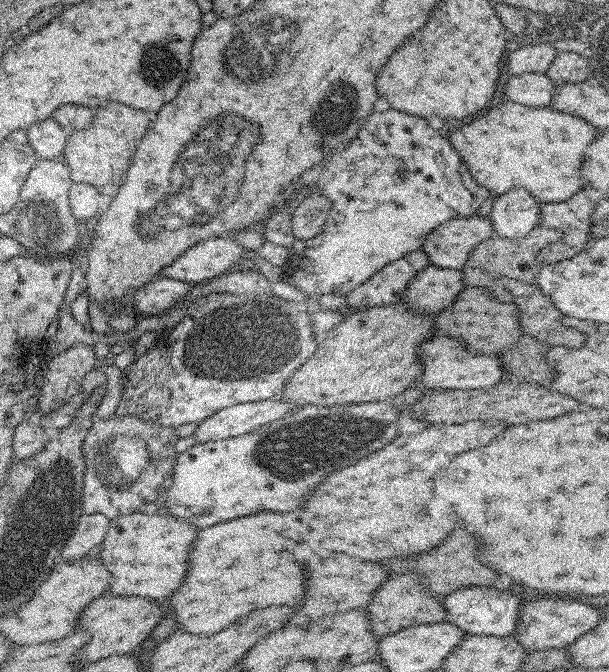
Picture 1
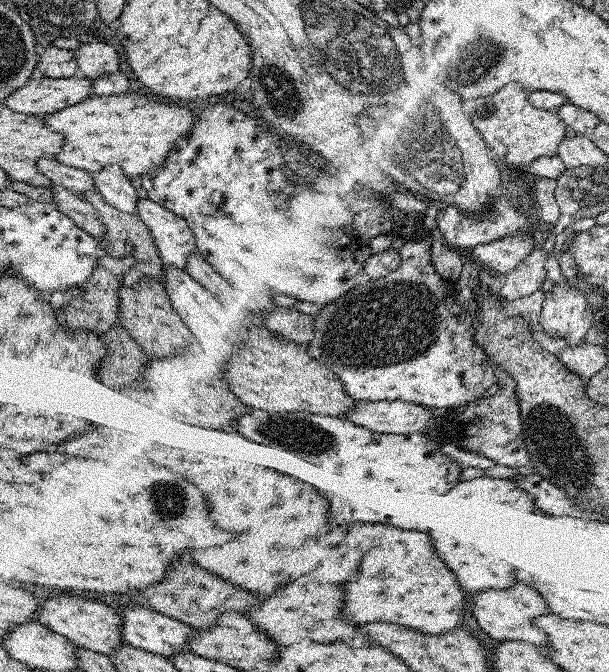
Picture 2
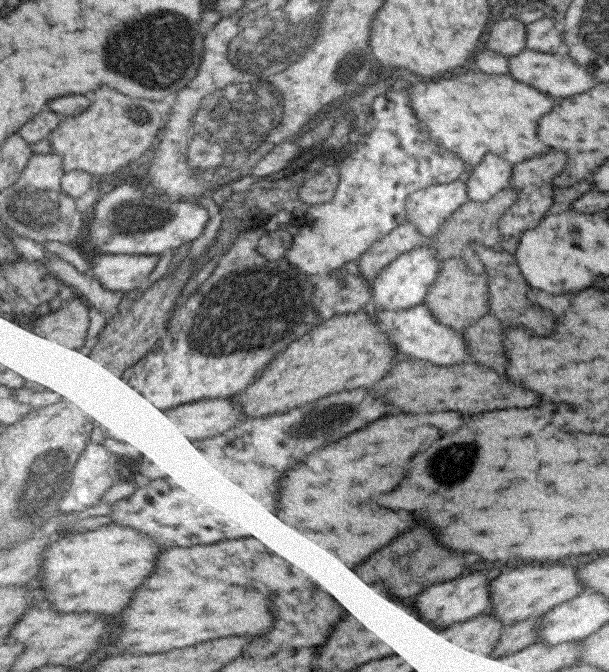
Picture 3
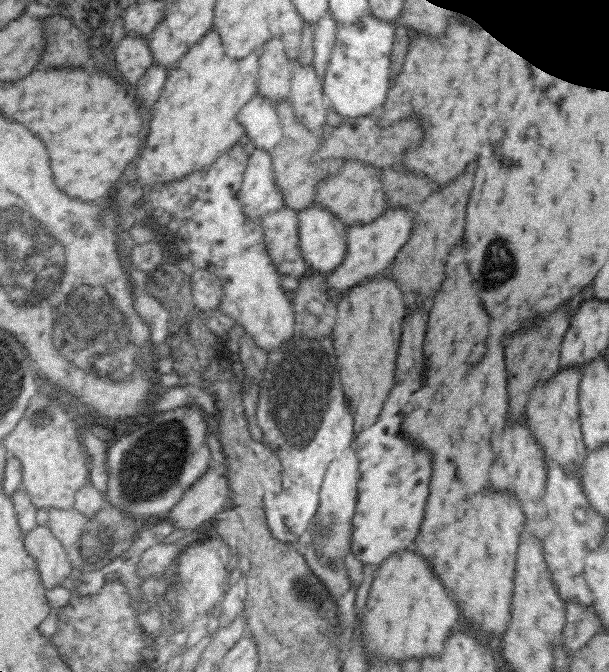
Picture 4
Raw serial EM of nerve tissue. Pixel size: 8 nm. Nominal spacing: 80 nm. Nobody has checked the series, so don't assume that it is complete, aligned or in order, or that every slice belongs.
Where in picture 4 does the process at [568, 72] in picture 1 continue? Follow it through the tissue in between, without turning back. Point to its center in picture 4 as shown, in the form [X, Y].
[141, 21]

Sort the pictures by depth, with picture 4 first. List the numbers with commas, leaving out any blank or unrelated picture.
4, 3, 2, 1

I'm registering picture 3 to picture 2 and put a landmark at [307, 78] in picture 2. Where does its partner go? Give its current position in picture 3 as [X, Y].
[327, 56]

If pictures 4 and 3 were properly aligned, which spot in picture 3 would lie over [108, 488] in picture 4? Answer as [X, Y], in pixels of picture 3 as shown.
[93, 195]

